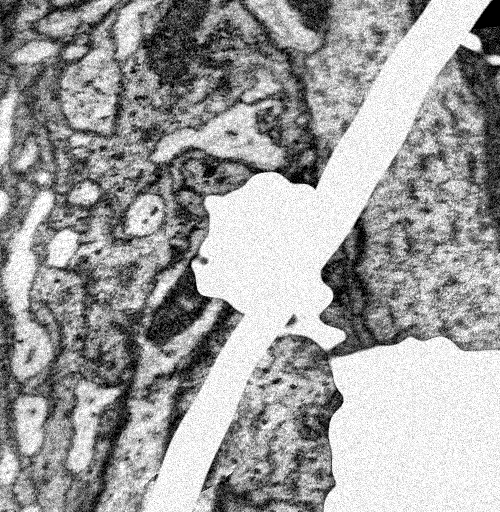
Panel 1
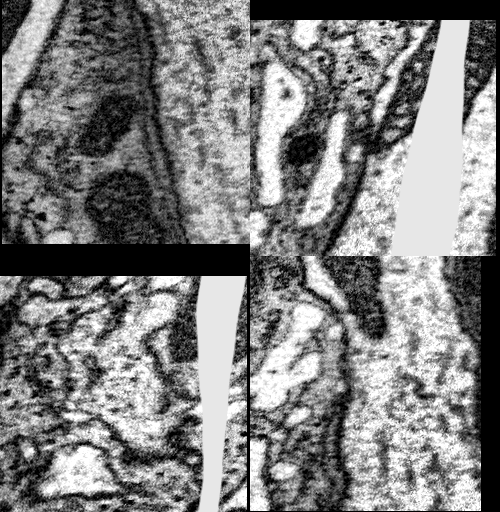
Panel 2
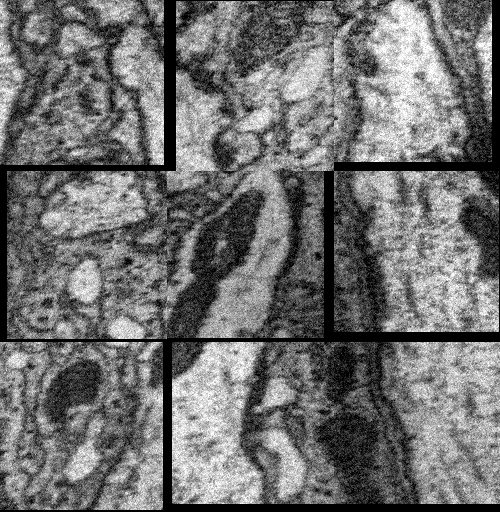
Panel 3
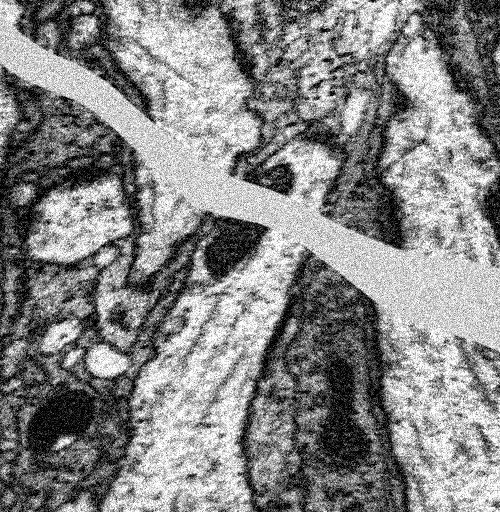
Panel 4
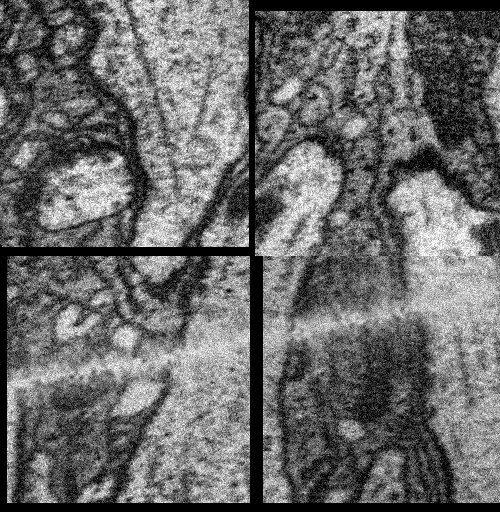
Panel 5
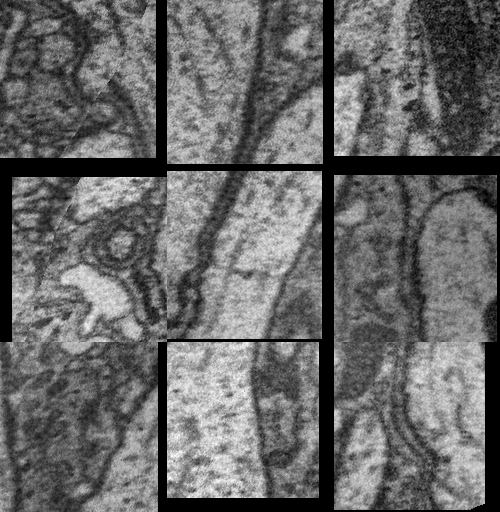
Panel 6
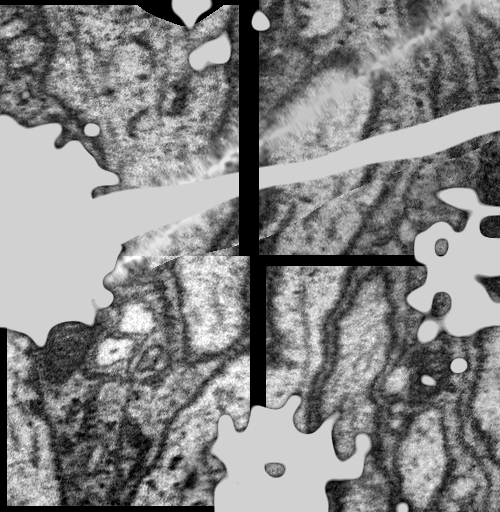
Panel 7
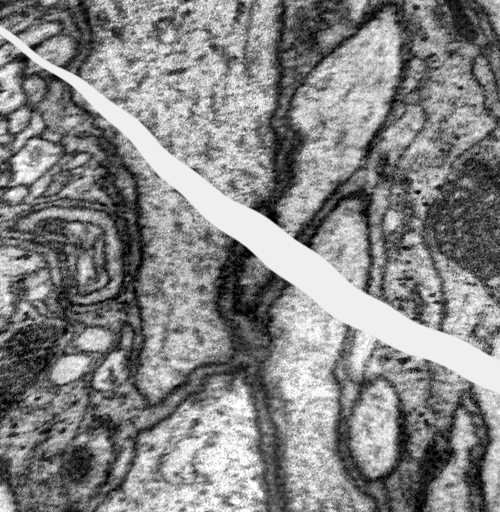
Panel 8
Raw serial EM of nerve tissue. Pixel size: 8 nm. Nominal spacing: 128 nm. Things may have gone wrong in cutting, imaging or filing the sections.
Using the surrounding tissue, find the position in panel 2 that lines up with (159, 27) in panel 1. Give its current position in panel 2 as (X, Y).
(166, 305)

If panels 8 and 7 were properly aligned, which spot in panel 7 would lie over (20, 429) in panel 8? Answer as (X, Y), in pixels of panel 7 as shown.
(62, 414)

